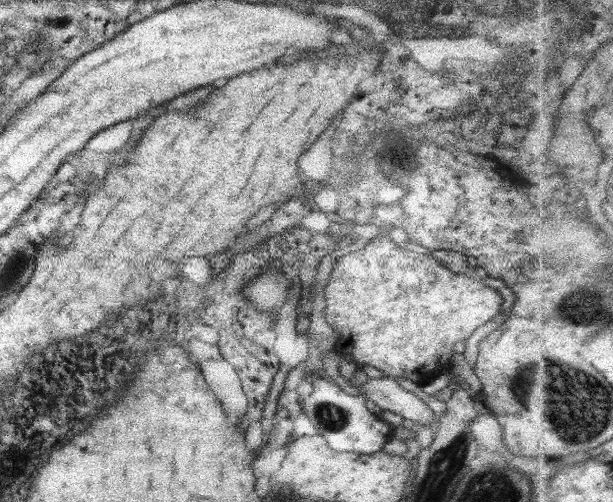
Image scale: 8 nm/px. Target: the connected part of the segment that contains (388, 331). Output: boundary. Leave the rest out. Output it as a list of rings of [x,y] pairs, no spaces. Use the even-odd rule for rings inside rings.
[[[376,236],[376,238],[372,240],[372,242],[368,242],[363,249],[350,251],[342,255],[342,257],[336,258],[328,284],[324,287],[325,306],[323,313],[327,325],[330,325],[339,336],[333,348],[336,353],[339,355],[350,355],[350,357],[352,357],[354,361],[358,361],[361,366],[370,365],[370,367],[382,371],[386,377],[392,378],[394,381],[397,377],[401,377],[410,379],[410,381],[413,381],[416,385],[422,386],[426,385],[430,379],[434,379],[434,377],[438,377],[438,375],[449,371],[450,358],[453,354],[454,344],[458,343],[458,341],[467,340],[468,337],[472,335],[472,332],[476,330],[476,327],[480,327],[480,325],[484,325],[486,321],[490,321],[490,319],[500,311],[500,301],[502,301],[502,299],[500,299],[500,295],[498,295],[494,289],[488,289],[488,287],[484,287],[480,281],[474,281],[474,279],[470,279],[470,277],[466,277],[466,275],[456,275],[456,273],[452,275],[448,269],[444,269],[444,266],[436,259],[432,258],[430,254],[416,255],[416,253],[408,253],[408,251],[402,251],[398,245],[396,246],[396,244],[390,240],[390,237]],[[400,269],[408,271],[410,281],[402,281],[402,279],[396,277]]]

